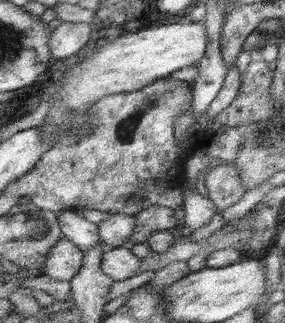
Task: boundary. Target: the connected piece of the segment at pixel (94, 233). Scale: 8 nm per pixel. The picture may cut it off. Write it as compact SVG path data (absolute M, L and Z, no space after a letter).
M73 209L58 213L58 223L62 227L63 237L70 240L81 252L89 252L102 245L98 227L83 216L75 214Z

